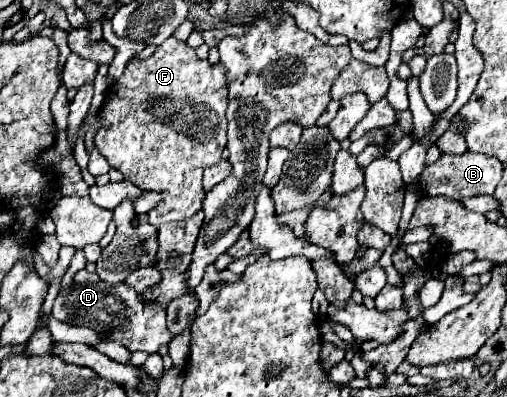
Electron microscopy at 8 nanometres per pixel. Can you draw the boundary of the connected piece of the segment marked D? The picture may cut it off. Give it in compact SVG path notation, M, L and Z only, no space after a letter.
M86 269L78 271L72 283L60 289L52 307L52 317L62 323L90 327L96 333L124 343L130 351L156 353L160 345L170 343L172 339L172 333L166 327L166 307L144 307L136 291L132 291L132 287L128 287L124 281L106 283L96 273L88 273Z

